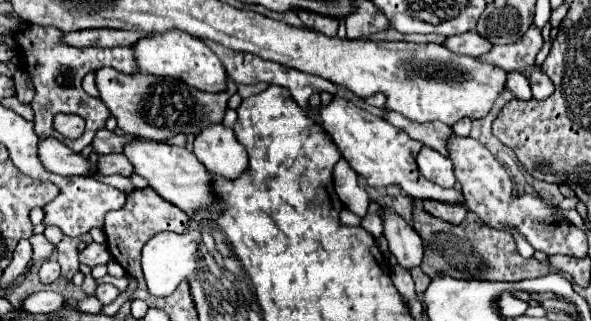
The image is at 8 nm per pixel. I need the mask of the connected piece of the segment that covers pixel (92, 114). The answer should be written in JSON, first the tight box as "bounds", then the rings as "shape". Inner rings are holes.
{"bounds":[18,22,138,152],"shape":[[[22,22],[22,32],[18,32],[18,46],[24,56],[24,64],[28,68],[30,78],[34,80],[36,96],[32,100],[32,110],[36,114],[34,120],[34,130],[40,140],[44,138],[58,138],[66,146],[74,148],[74,152],[80,152],[84,146],[92,144],[94,134],[104,128],[106,120],[112,116],[106,104],[102,104],[100,98],[92,98],[82,90],[82,78],[88,72],[96,72],[104,66],[110,66],[114,70],[120,70],[124,74],[134,74],[138,72],[138,64],[134,64],[134,50],[132,48],[70,48],[60,42],[62,32],[52,26],[36,26],[36,24],[24,24]],[[56,114],[78,114],[86,120],[86,130],[80,138],[76,140],[66,140],[62,134],[58,134],[52,126],[52,118]]]}

